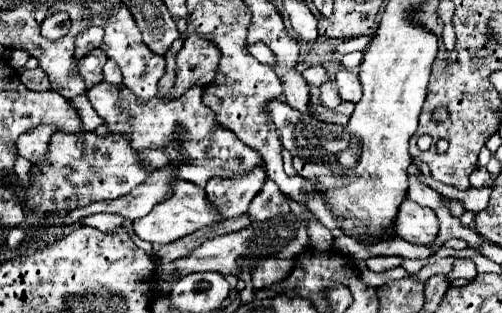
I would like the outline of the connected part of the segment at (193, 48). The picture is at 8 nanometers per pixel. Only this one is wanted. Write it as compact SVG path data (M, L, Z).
M200 34L188 36L176 58L176 88L170 96L176 98L194 84L204 86L212 82L218 72L218 62L220 50L214 42L202 38Z

